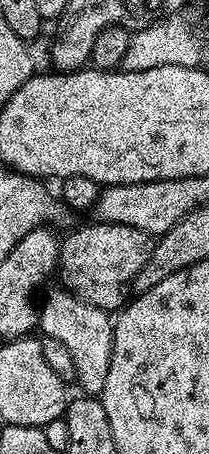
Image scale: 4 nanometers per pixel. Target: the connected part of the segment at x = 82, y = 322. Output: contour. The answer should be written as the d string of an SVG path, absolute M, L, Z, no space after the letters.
M65 289L57 290L47 290L41 296L38 327L42 335L64 341L72 357L72 366L76 369L74 383L79 387L77 390L84 395L101 396L104 384L108 381L108 365L112 363L114 319L111 312L86 303L79 295L73 295Z

